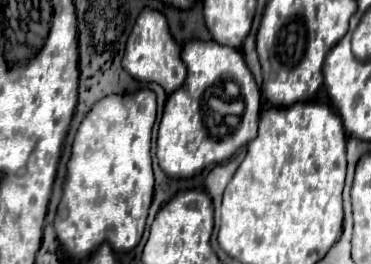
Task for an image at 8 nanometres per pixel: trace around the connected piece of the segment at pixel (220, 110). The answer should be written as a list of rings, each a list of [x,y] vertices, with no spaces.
[[[188,41],[182,47],[182,61],[188,67],[188,77],[180,89],[168,95],[156,139],[156,157],[168,177],[194,177],[204,167],[230,159],[244,143],[256,137],[260,117],[260,89],[238,49],[216,41]]]

